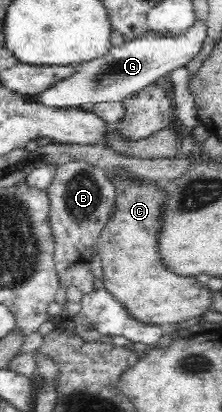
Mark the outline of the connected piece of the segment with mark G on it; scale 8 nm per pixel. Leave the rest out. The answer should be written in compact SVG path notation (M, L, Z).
M196 21L184 36L172 37L151 31L149 34L147 37L142 34L140 38L125 41L120 47L113 46L112 50L108 50L100 58L75 66L77 72L74 75L55 82L42 93L30 96L23 94L21 97L39 103L40 106L56 108L80 107L86 102L100 104L124 101L147 86L155 84L160 76L168 77L172 70L186 66L200 50L206 36L206 27L205 23Z

